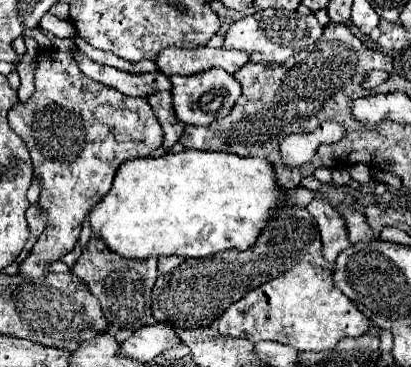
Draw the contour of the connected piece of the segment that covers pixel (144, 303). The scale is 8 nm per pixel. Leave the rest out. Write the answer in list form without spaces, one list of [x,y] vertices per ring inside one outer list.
[[[90,237],[88,245],[84,247],[80,259],[72,267],[72,273],[78,275],[88,287],[94,297],[98,297],[102,305],[102,313],[112,329],[130,329],[138,331],[140,327],[154,325],[152,317],[152,301],[150,301],[150,291],[156,281],[156,257],[148,257],[146,261],[132,261],[120,255],[114,255],[106,249],[106,245],[98,237]]]

